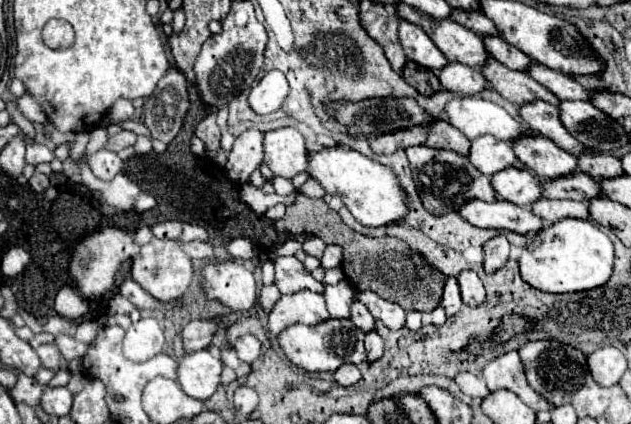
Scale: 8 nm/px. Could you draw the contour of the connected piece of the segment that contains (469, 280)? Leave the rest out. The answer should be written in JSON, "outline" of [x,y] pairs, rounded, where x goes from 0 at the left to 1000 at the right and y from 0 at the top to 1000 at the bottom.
{"outline":[[[737,637],[727,646],[724,660],[731,679],[731,703],[740,722],[762,722],[769,712],[769,679],[753,642]]]}

